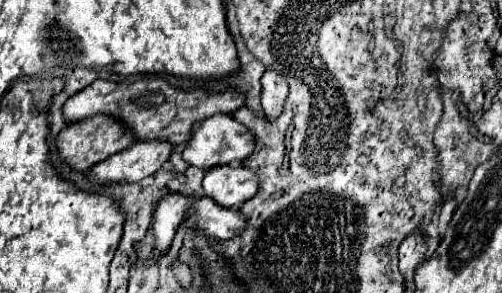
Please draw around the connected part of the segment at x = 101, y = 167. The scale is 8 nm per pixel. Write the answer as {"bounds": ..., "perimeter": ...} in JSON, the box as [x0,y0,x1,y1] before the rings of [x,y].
{"bounds":[89,141,173,183],"perimeter":[[[137,141],[131,147],[93,165],[93,169],[89,169],[89,179],[93,183],[135,183],[153,175],[171,153],[173,145],[169,145],[169,141]]]}

